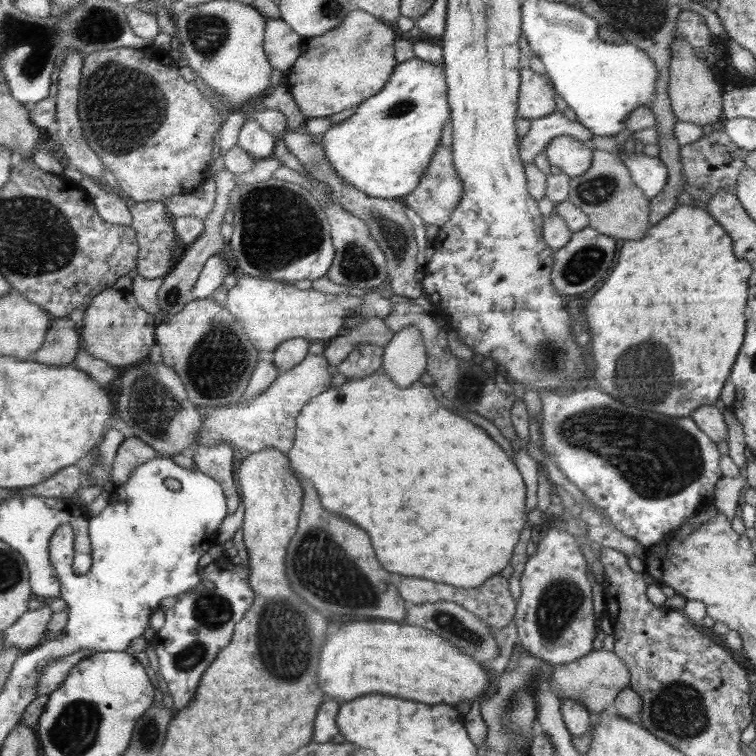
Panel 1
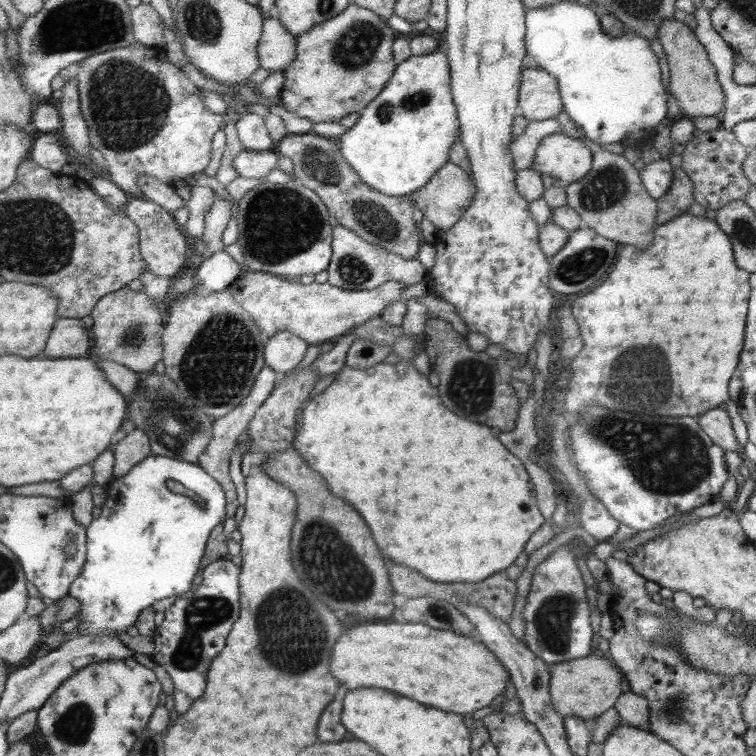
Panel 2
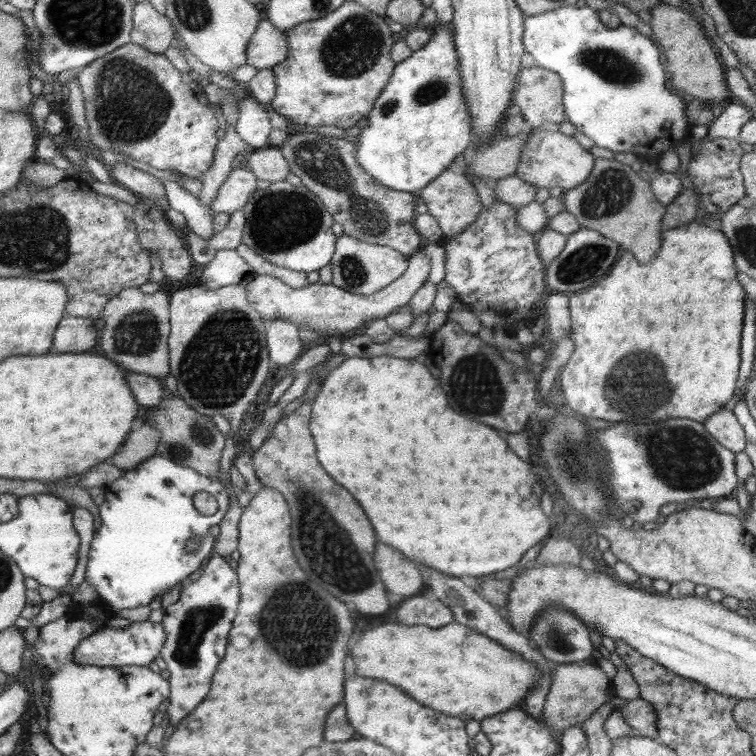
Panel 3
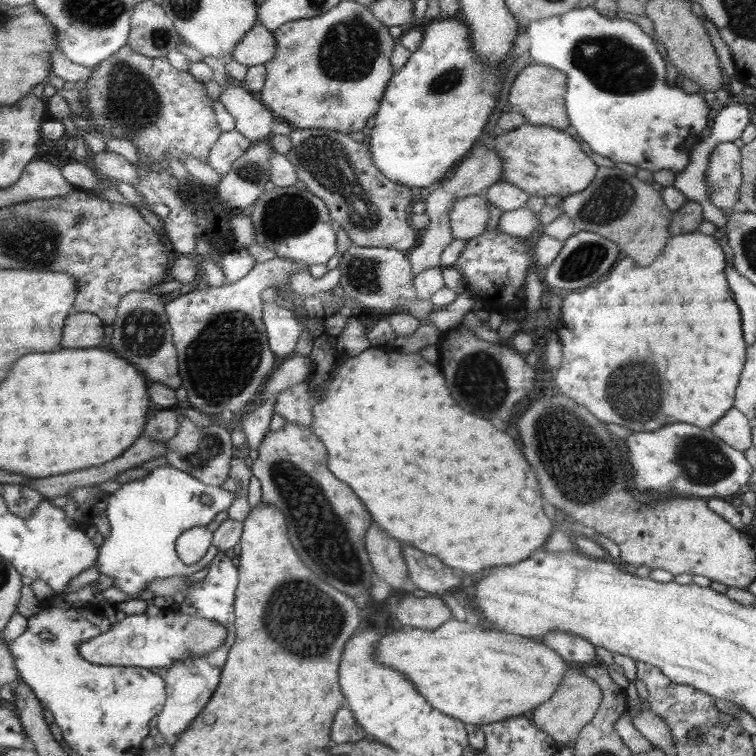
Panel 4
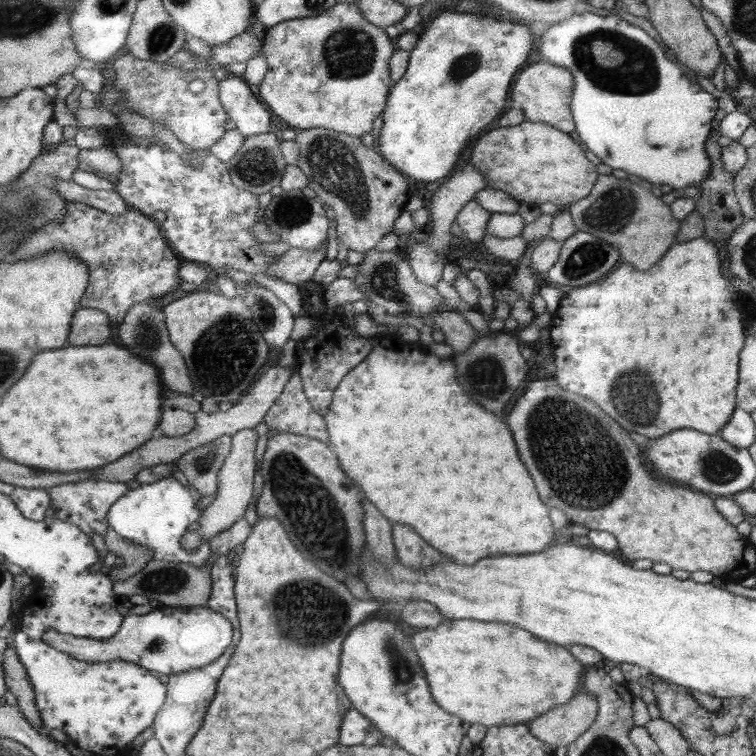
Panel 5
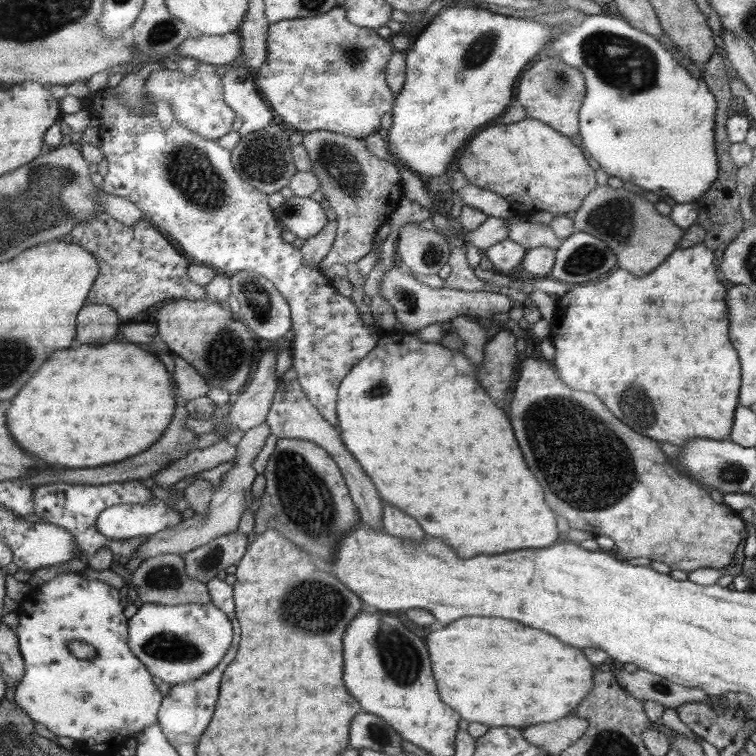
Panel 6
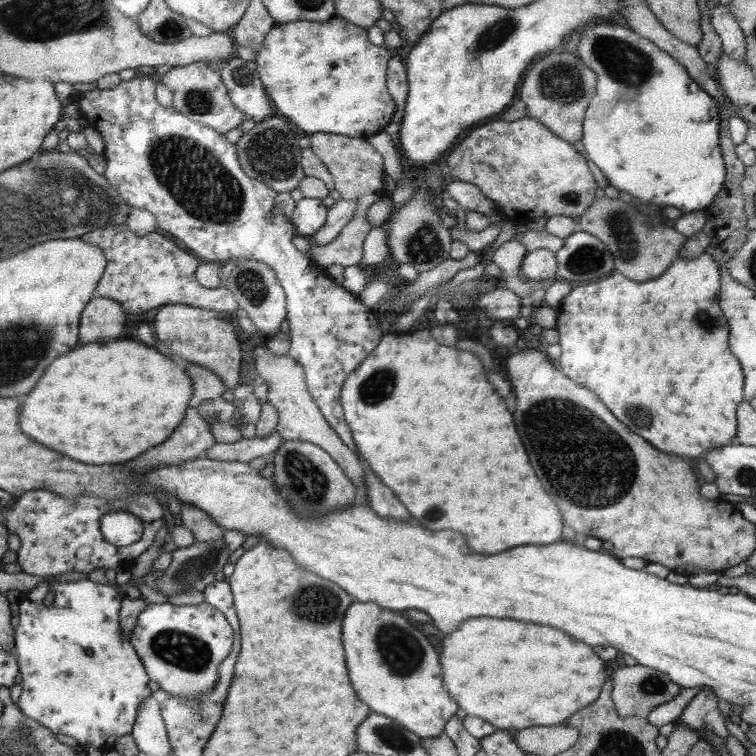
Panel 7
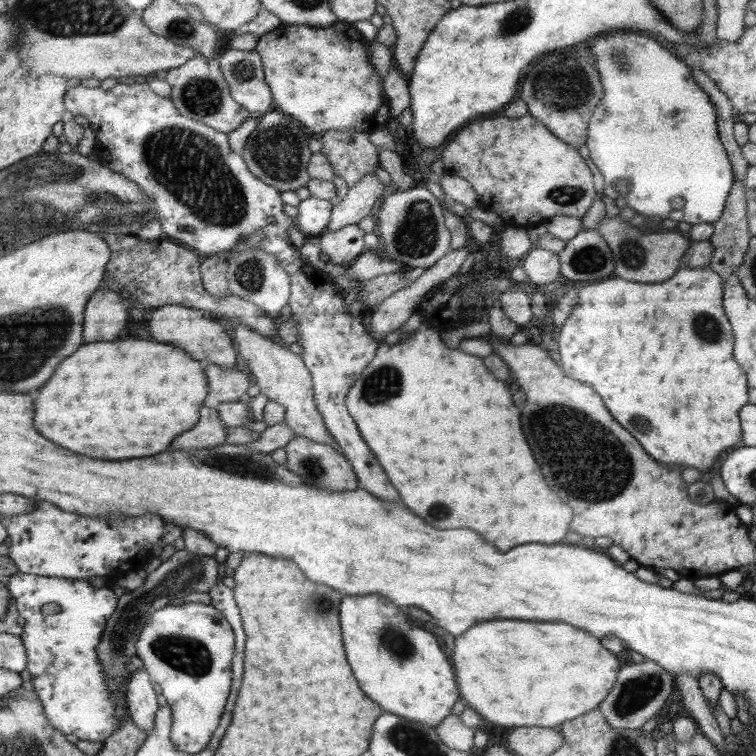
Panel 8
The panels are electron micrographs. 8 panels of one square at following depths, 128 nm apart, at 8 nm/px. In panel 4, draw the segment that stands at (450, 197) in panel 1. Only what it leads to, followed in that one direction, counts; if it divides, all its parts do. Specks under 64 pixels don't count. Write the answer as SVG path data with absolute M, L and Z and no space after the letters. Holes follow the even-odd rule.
M470 195L452 200L450 205L450 230L454 241L464 242L487 228L488 206L483 195Z

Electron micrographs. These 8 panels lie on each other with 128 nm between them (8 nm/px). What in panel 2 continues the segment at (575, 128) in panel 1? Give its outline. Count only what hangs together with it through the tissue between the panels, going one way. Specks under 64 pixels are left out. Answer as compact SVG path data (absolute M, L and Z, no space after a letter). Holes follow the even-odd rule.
M557 118L530 121L524 133L512 141L511 152L516 170L532 167L537 154L536 150L543 139L557 133L561 133Z

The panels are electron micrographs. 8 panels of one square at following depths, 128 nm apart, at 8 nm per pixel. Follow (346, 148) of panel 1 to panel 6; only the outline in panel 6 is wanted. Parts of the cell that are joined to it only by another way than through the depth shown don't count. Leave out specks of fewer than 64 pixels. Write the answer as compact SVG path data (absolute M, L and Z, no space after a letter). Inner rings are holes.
M444 6L418 33L405 52L406 76L392 107L392 127L389 129L390 153L420 177L443 175L459 148L468 144L476 130L498 118L512 100L514 84L522 70L550 43L552 26L531 18L516 18L478 7Z

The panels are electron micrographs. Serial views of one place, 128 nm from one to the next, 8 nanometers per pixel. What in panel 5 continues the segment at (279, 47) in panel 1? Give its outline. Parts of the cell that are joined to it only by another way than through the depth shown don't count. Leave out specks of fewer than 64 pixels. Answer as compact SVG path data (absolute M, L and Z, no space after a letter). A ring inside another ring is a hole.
M248 29L220 46L210 46L209 52L212 53L210 64L215 66L246 62L260 52L260 46L263 46L263 42Z

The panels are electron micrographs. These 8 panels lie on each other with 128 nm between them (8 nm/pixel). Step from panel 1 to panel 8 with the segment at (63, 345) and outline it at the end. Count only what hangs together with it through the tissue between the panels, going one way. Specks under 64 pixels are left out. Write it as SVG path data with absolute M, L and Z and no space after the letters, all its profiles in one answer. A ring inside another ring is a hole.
M98 288L90 296L84 310L84 342L116 340L129 320L129 305L120 294Z

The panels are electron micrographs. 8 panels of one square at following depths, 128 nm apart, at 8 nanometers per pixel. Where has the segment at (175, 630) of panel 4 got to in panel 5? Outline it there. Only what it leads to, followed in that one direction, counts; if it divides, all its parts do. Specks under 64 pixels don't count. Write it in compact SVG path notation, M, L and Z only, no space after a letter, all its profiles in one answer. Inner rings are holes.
M163 605L149 614L123 618L120 629L112 636L79 638L54 630L40 635L43 642L79 661L106 663L116 660L133 663L148 671L173 676L197 670L215 662L232 640L231 623L205 606L170 607Z

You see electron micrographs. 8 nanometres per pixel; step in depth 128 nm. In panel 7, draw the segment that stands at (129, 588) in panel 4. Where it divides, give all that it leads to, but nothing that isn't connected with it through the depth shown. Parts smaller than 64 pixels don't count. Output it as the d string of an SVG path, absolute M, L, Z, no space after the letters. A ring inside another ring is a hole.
M112 510L100 519L102 536L114 546L134 544L143 534L144 523L130 511Z

